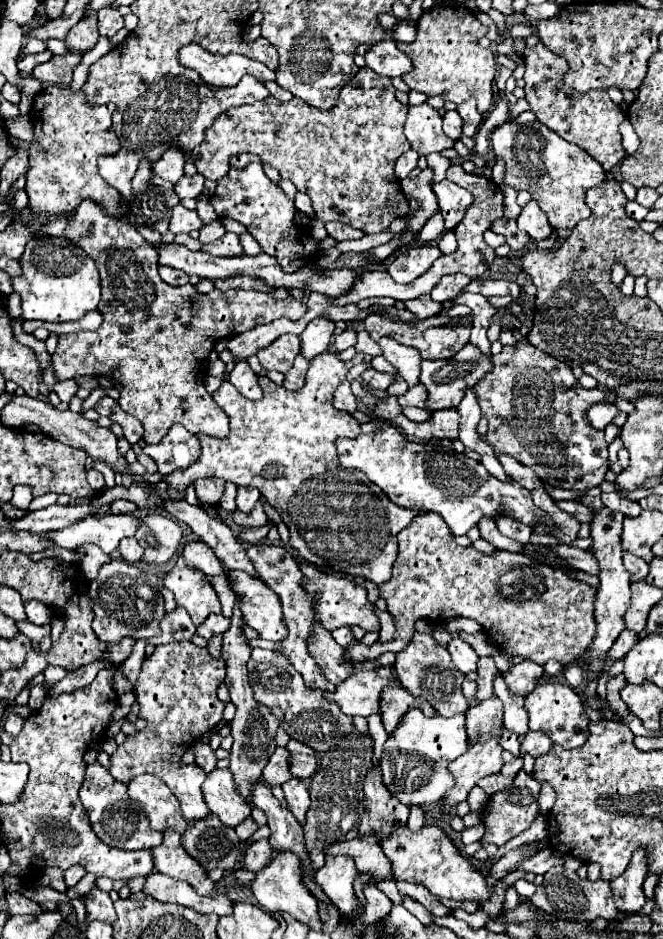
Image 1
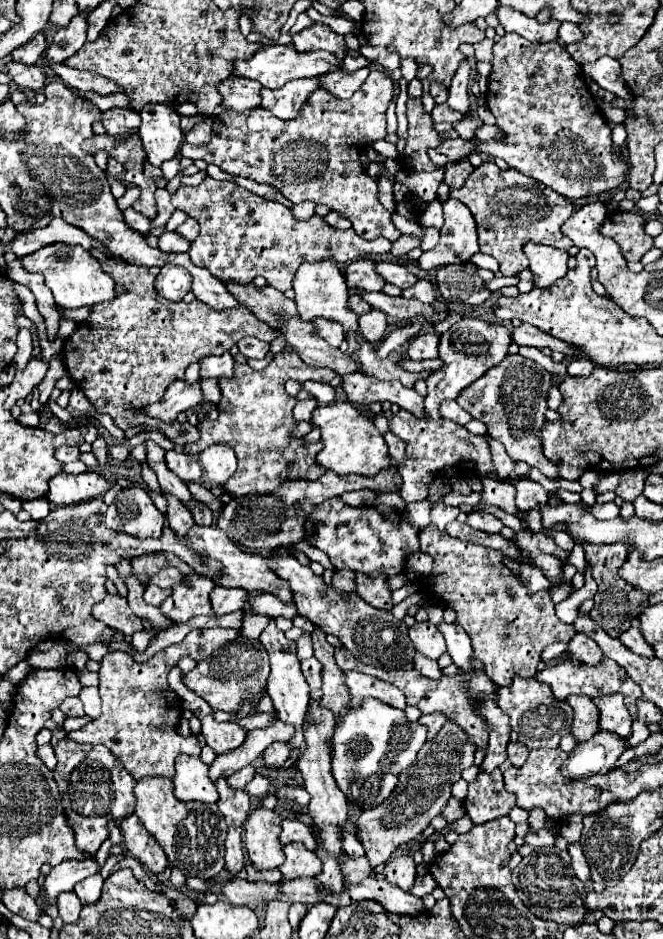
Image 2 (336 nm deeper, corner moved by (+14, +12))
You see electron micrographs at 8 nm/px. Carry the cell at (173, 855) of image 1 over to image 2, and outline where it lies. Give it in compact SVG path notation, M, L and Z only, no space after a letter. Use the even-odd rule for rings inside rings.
M129 815L121 821L121 833L123 833L123 843L127 853L137 857L149 873L157 875L169 867L165 851L161 851L153 835L149 835L145 827L141 827L137 815Z

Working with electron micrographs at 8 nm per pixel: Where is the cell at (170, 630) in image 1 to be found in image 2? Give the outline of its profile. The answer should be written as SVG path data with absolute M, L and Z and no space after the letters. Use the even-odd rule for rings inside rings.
M149 585L149 587L145 589L143 599L145 599L145 603L149 603L149 605L161 605L169 595L171 595L169 589L161 589L161 587Z

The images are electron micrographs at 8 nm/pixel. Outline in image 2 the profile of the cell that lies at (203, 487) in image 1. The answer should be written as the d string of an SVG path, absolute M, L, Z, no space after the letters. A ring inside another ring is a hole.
M167 451L165 461L167 461L167 467L183 481L201 481L203 469L195 457L189 457L189 455L177 453L177 451Z

